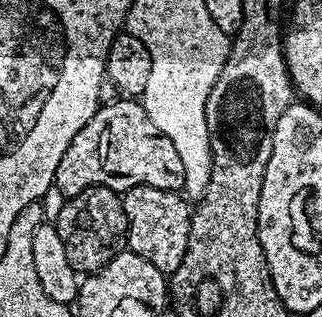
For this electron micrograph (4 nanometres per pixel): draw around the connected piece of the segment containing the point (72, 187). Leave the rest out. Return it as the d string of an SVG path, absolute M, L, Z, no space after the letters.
M118 97L112 103L107 103L98 106L97 112L91 117L91 121L87 121L87 125L83 125L83 129L79 129L79 133L75 133L75 137L71 141L71 145L67 145L67 153L63 153L63 161L59 161L59 169L57 170L57 178L55 185L68 197L71 195L78 195L83 193L83 189L88 187L109 187L112 191L124 193L138 187L139 185L151 185L155 189L167 189L168 191L180 192L185 186L183 181L183 165L179 161L179 152L175 150L175 145L171 141L171 137L167 137L163 133L159 133L159 129L155 129L155 121L153 116L147 114L145 111L144 102L138 101L133 97Z

